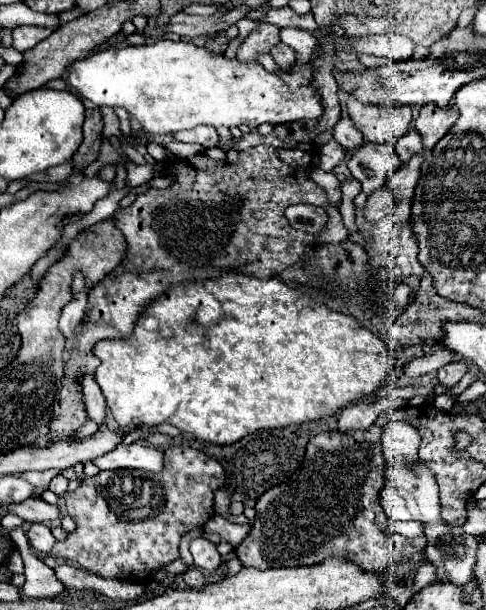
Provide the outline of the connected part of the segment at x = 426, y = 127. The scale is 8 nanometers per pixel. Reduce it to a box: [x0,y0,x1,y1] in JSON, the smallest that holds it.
[415,104,459,150]

